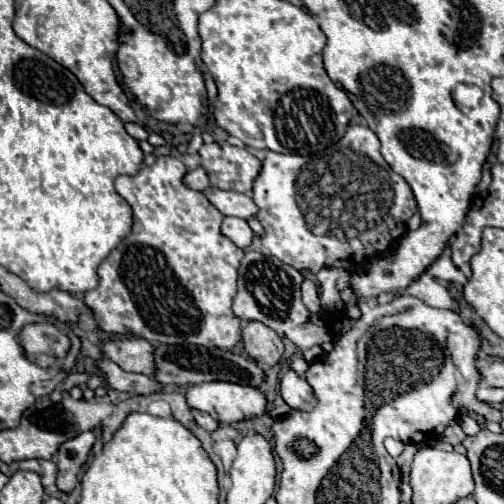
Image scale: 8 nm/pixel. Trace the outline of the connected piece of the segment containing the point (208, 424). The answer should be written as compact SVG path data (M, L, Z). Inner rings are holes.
M193 411L193 415L195 415L195 421L205 429L205 431L209 431L209 433L213 433L217 427L219 427L219 421L215 421L211 415L207 415L207 413L201 413L201 411Z

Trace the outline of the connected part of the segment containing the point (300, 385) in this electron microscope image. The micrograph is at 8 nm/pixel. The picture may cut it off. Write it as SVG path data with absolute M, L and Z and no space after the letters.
M287 371L281 379L281 395L291 409L311 409L317 399L309 383L295 371Z

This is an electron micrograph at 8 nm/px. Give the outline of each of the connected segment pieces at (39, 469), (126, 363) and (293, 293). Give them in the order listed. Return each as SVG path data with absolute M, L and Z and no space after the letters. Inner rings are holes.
M27 459L27 461L19 461L21 469L27 471L35 471L41 477L43 487L49 487L55 483L55 475L57 475L57 465L53 461L45 461L45 459Z
M141 337L103 341L101 351L105 359L117 363L123 371L151 375L155 369L153 345Z
M247 251L239 265L239 287L233 301L233 313L241 323L259 321L271 327L277 335L293 341L301 351L319 343L324 352L329 353L333 345L333 337L329 331L321 331L319 327L309 323L309 311L301 301L301 283L305 275L295 267L283 263L281 259L267 257L257 251Z

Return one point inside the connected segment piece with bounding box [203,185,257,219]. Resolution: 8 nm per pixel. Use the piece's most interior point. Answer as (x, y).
(228, 202)

